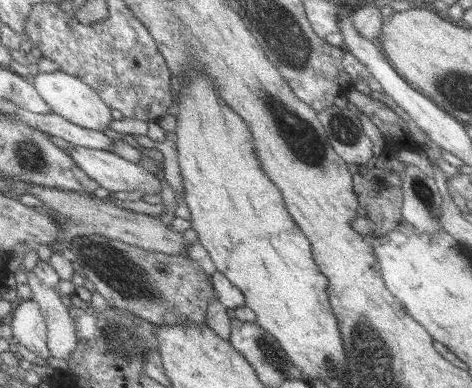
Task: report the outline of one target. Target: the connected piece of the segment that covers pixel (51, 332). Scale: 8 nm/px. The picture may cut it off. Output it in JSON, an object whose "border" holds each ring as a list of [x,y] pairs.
{"border":[[[23,271],[20,277],[32,293],[33,299],[42,313],[45,325],[45,346],[52,357],[65,359],[71,357],[71,353],[77,347],[77,333],[73,318],[69,313],[69,307],[60,302],[60,293],[55,293],[52,288],[40,283],[32,271]]]}

